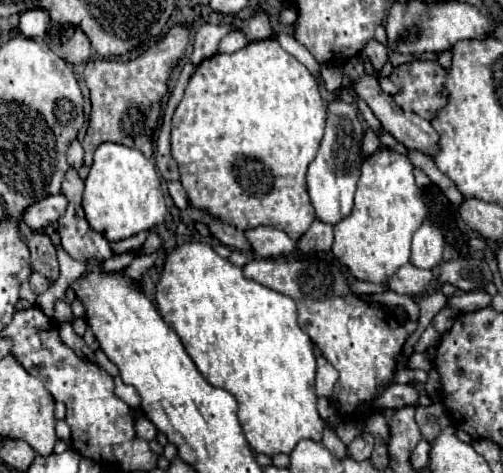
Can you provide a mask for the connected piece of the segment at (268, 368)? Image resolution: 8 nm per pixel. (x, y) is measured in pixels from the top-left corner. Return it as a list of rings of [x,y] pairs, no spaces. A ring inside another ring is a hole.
[[[187,243],[165,257],[157,283],[157,307],[163,321],[181,339],[199,373],[213,387],[221,387],[237,399],[237,417],[255,453],[269,457],[277,453],[289,455],[301,439],[321,441],[325,425],[317,413],[313,345],[309,335],[297,325],[297,307],[291,297],[243,277],[241,267],[221,259],[209,245]]]

